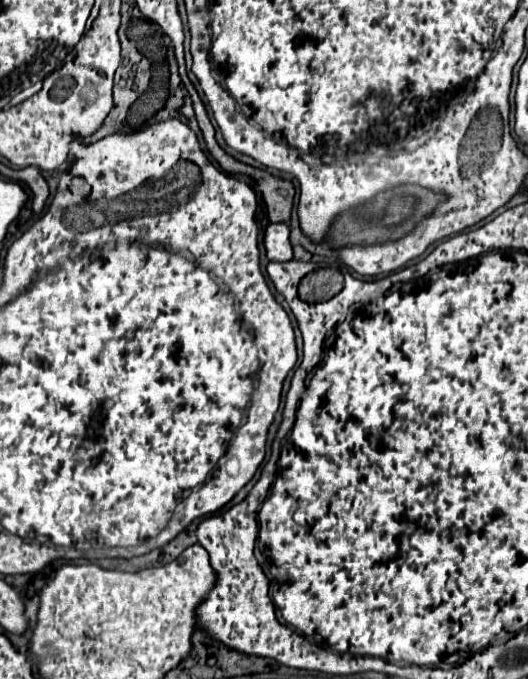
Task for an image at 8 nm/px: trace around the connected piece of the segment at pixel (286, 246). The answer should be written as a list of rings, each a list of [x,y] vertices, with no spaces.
[[[269,223],[263,243],[267,249],[267,259],[271,261],[293,259],[293,251],[289,243],[289,227],[285,223]]]

